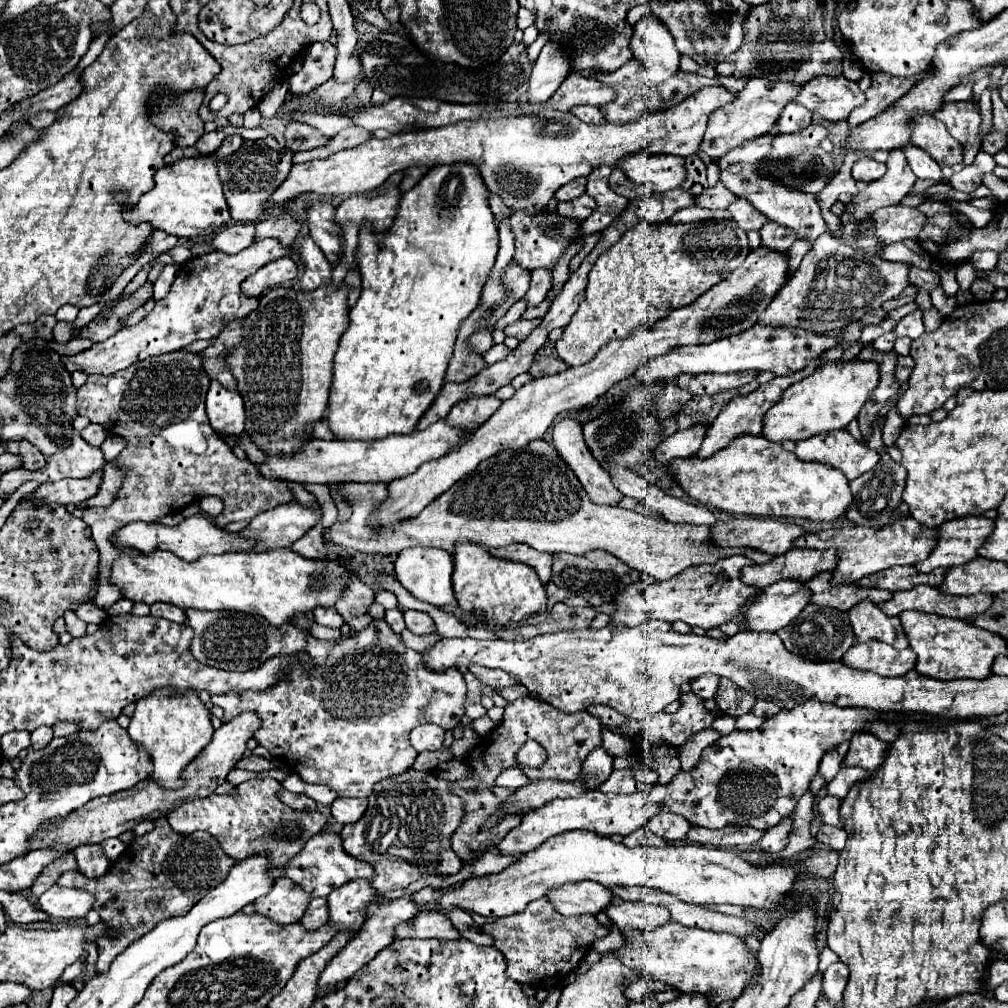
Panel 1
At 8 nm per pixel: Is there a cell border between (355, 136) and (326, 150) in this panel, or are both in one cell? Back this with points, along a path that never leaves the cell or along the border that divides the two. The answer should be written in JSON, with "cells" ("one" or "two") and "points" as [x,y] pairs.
{"cells":"one","points":[[344,144]]}

